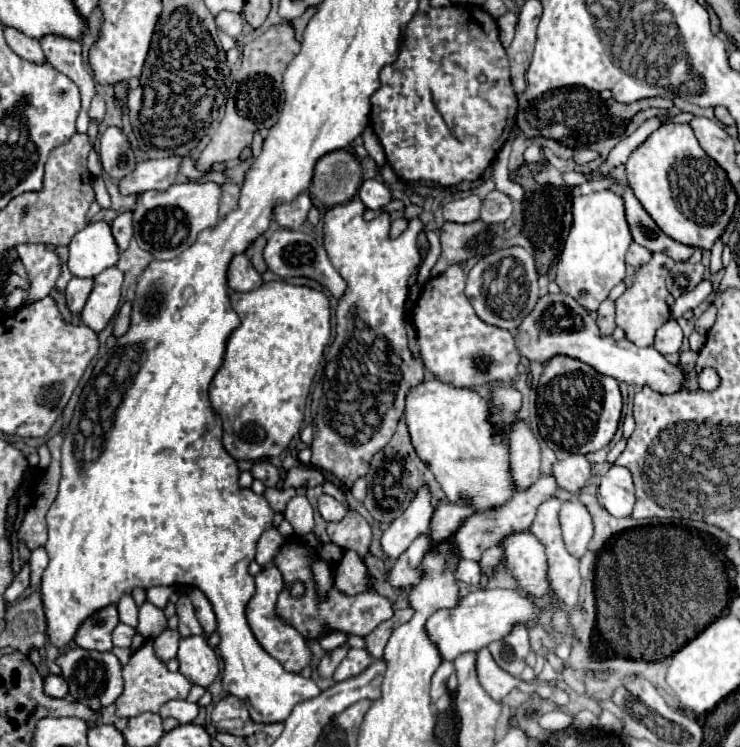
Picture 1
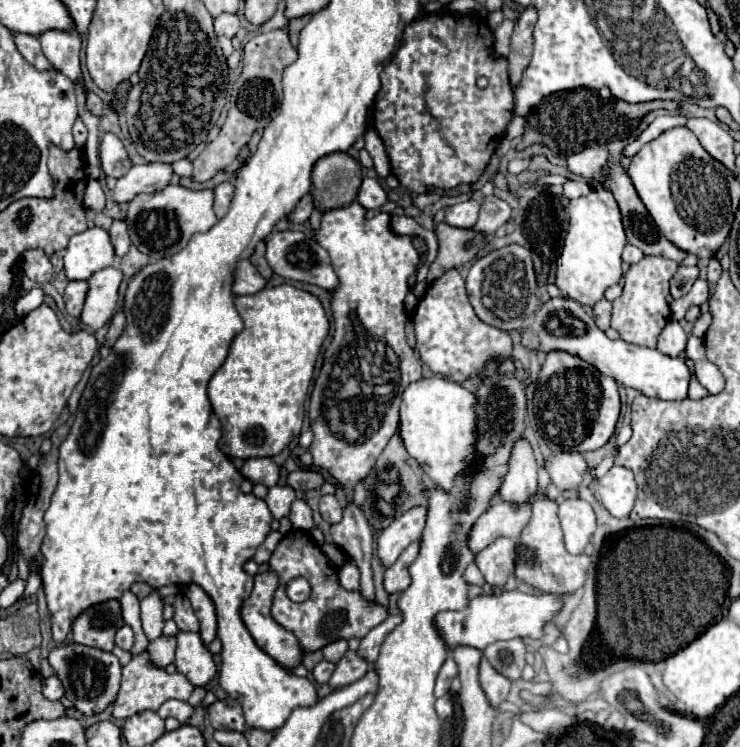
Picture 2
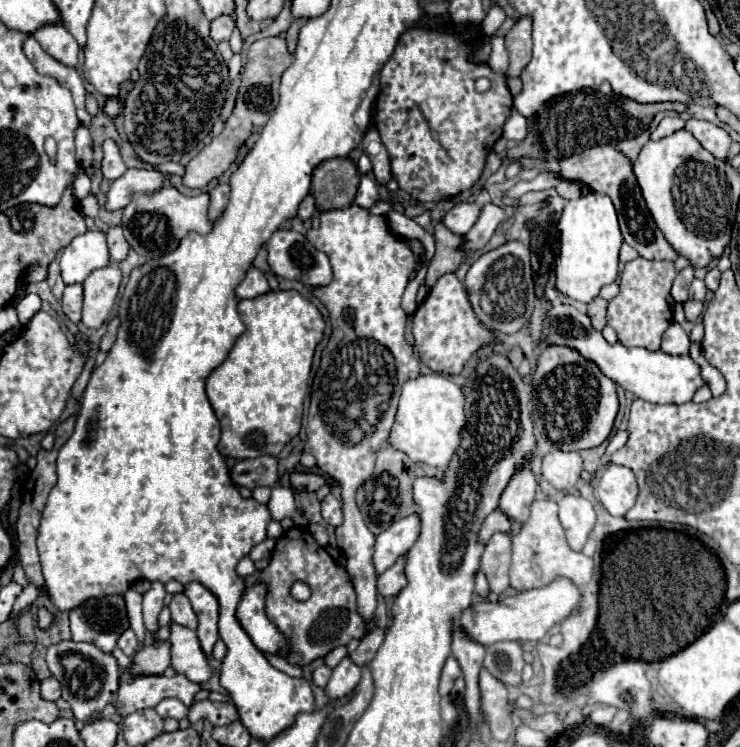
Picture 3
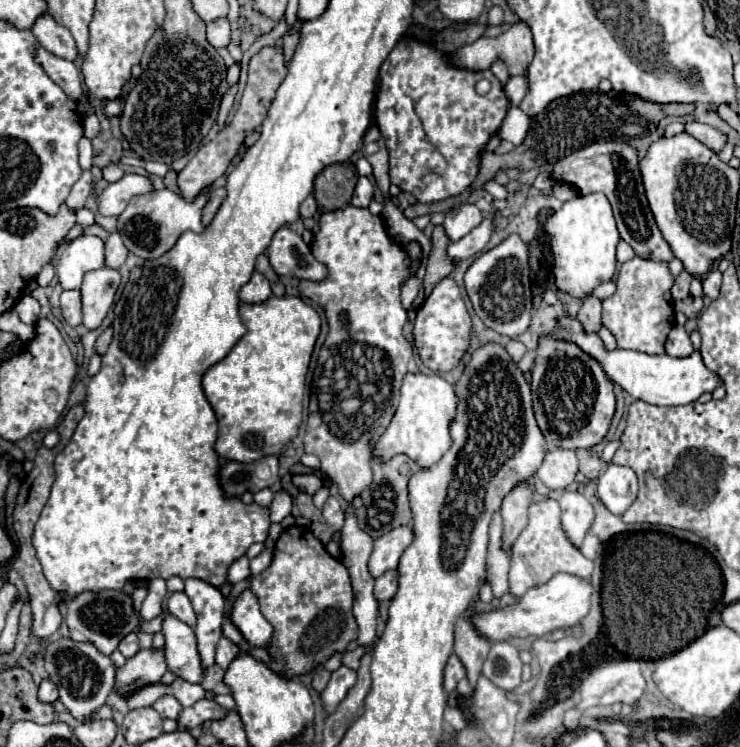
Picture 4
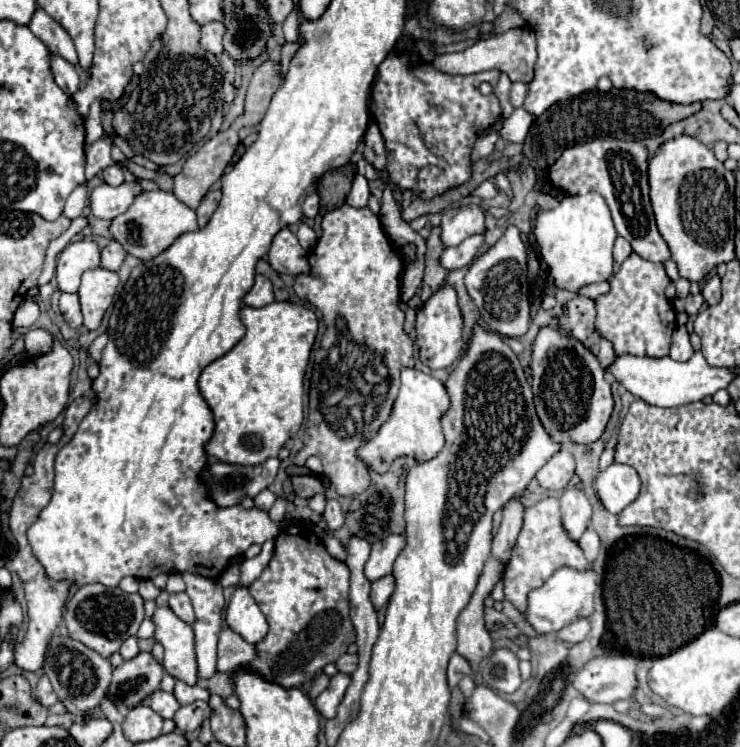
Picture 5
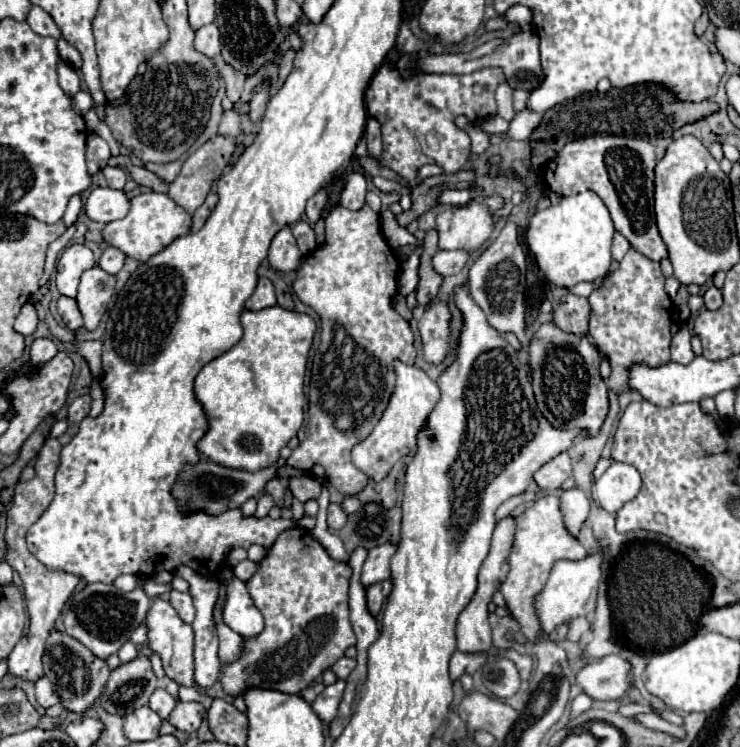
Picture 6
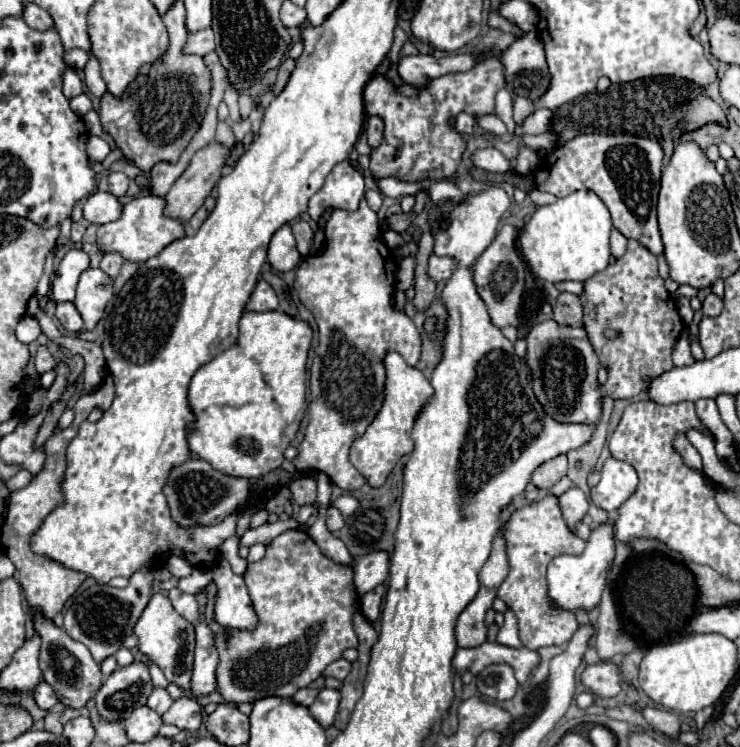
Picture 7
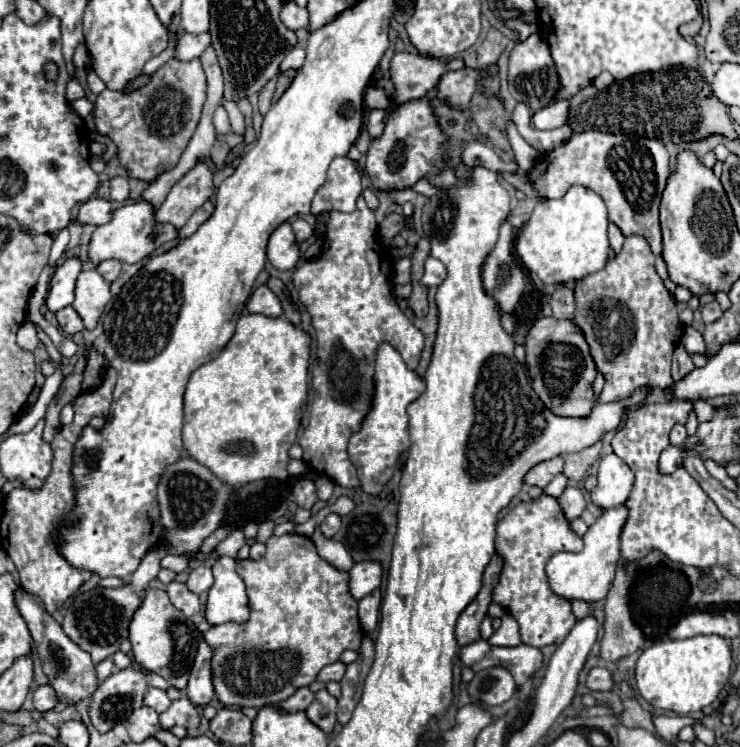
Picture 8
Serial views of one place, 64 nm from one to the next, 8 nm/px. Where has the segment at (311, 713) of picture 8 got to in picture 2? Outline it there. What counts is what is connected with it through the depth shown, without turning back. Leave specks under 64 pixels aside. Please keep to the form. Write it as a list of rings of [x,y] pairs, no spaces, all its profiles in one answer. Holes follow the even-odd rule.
[[[348,650],[344,658],[336,664],[336,670],[328,682],[332,690],[340,690],[352,682],[358,682],[368,672],[368,662],[364,662],[356,652]]]

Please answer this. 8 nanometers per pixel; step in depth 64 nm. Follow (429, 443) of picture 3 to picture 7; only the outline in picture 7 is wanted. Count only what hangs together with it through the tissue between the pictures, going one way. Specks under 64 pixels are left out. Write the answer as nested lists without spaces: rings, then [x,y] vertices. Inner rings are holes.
[[[388,352],[384,356],[384,368],[386,368],[384,402],[374,420],[370,422],[370,426],[366,428],[366,432],[358,436],[350,446],[350,462],[356,466],[356,470],[366,478],[366,482],[372,488],[380,488],[386,482],[392,468],[396,466],[396,462],[402,458],[402,454],[412,452],[414,446],[410,436],[412,422],[416,420],[420,406],[424,406],[424,402],[432,396],[432,386],[428,378],[420,370],[408,366],[404,358],[400,358],[400,354]]]

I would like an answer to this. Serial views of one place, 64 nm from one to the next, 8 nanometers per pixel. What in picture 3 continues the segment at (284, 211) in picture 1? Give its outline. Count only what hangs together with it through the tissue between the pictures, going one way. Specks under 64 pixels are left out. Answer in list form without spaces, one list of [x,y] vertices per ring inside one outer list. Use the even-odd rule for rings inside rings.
[[[308,194],[308,196],[300,202],[300,206],[298,206],[298,218],[308,220],[312,214],[314,214],[314,198]]]

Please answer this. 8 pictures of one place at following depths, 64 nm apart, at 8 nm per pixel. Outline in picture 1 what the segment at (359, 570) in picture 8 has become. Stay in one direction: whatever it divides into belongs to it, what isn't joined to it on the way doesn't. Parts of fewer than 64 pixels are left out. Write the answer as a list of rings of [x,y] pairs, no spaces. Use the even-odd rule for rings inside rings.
[[[420,488],[416,498],[410,502],[408,510],[404,510],[404,514],[400,518],[396,518],[388,530],[384,530],[382,534],[382,550],[388,558],[396,560],[408,546],[412,540],[416,540],[418,536],[428,532],[428,522],[432,518],[432,500],[430,500],[430,490],[428,488]]]

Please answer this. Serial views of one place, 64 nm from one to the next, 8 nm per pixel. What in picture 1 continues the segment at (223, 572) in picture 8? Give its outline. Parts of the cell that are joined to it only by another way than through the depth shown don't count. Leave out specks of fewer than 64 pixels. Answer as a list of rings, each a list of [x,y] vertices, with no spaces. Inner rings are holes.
[[[276,566],[272,568],[264,568],[258,576],[256,576],[256,594],[250,598],[248,602],[248,626],[252,630],[252,634],[256,636],[258,644],[272,656],[276,658],[284,670],[288,672],[300,672],[304,666],[310,664],[310,650],[308,650],[308,642],[304,640],[304,636],[300,636],[296,630],[292,630],[292,626],[280,622],[280,618],[276,618],[274,606],[276,606],[276,598],[282,590],[282,574]]]

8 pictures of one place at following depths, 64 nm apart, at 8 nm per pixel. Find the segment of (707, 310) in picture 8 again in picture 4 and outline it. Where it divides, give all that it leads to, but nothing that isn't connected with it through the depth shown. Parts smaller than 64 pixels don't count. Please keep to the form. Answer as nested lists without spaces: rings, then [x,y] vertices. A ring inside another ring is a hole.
[[[712,270],[712,272],[702,280],[704,296],[710,298],[710,300],[716,300],[716,298],[718,298],[718,292],[720,292],[720,284],[722,284],[722,274],[720,274],[718,270]]]

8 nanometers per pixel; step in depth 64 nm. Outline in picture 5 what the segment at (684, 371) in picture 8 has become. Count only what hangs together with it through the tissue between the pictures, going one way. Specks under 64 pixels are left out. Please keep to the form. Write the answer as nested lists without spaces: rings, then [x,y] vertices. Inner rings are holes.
[[[678,326],[678,330],[672,334],[672,344],[670,344],[670,358],[678,360],[678,362],[686,362],[690,360],[694,354],[690,340],[688,340],[688,332],[686,326]]]

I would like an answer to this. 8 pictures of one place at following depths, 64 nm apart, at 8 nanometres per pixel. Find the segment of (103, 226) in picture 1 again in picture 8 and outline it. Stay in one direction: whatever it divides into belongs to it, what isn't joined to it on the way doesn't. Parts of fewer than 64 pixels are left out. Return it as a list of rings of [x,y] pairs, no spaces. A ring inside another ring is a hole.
[[[70,258],[56,268],[54,276],[50,278],[50,288],[46,296],[46,306],[50,312],[56,314],[58,310],[72,304],[74,284],[76,284],[76,276],[80,274],[80,270],[82,270],[82,264],[78,258]]]

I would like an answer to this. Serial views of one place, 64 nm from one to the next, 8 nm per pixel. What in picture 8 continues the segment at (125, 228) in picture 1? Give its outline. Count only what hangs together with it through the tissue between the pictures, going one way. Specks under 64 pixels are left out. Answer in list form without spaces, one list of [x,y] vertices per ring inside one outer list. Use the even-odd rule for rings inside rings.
[[[108,260],[108,262],[102,262],[96,270],[100,272],[100,276],[102,276],[106,282],[112,284],[112,282],[118,278],[118,274],[120,274],[120,262],[118,262],[118,260]]]

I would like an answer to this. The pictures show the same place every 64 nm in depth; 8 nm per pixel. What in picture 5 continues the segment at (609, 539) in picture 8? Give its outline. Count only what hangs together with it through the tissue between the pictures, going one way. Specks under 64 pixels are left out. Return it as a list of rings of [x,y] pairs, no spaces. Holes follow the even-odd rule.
[[[558,568],[548,582],[534,590],[528,596],[528,610],[526,610],[526,622],[538,632],[538,634],[550,634],[558,632],[560,628],[572,624],[578,618],[588,618],[594,610],[594,592],[596,592],[596,572],[592,568],[588,570],[576,570],[576,568]]]

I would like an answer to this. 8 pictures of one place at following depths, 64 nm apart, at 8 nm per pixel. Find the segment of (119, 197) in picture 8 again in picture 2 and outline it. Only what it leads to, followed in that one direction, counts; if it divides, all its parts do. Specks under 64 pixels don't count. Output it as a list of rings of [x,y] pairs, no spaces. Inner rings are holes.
[[[106,134],[102,138],[102,142],[100,142],[100,162],[102,162],[104,174],[112,176],[112,178],[120,178],[132,168],[130,158],[128,158],[120,138],[114,136],[114,134]]]

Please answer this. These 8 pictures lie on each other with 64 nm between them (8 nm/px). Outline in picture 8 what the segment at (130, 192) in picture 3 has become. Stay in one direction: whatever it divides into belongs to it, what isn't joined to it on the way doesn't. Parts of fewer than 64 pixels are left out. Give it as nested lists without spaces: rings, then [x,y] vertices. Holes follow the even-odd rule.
[[[90,198],[88,202],[84,202],[78,210],[78,224],[92,224],[92,226],[100,226],[104,222],[108,222],[108,218],[112,218],[112,210],[110,210],[110,202],[102,200],[102,198]]]

